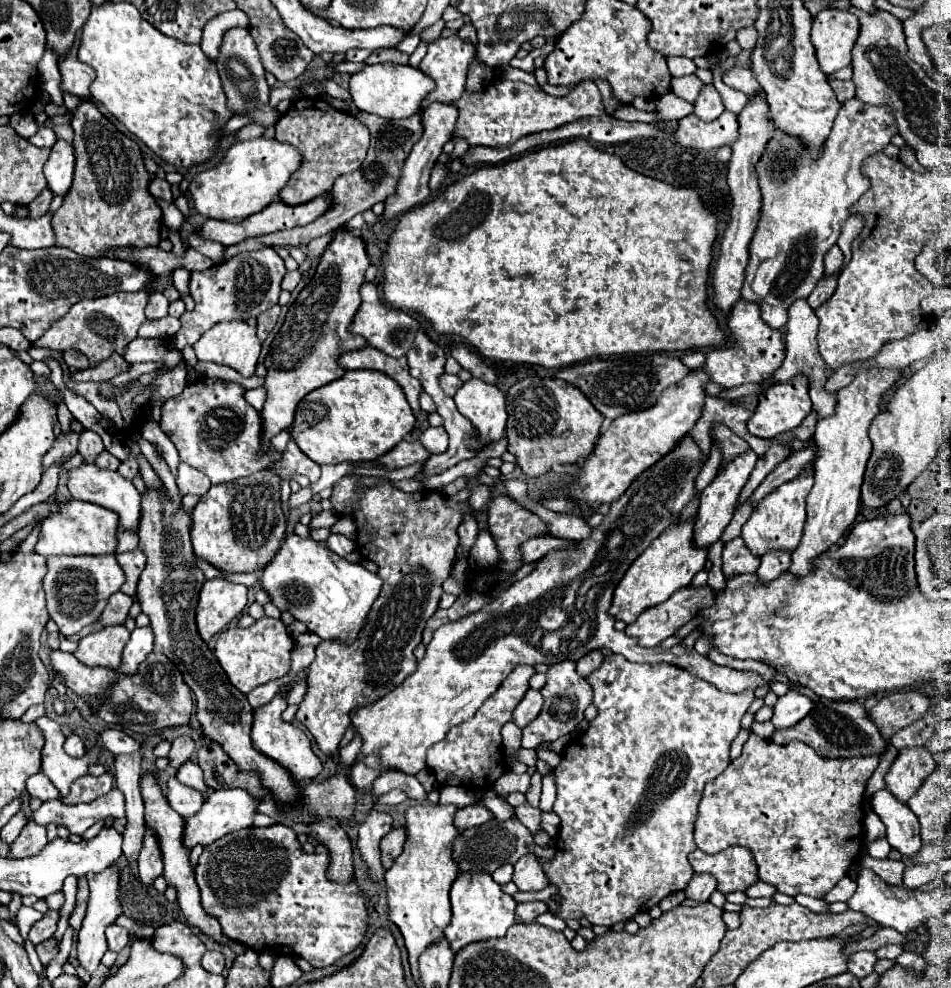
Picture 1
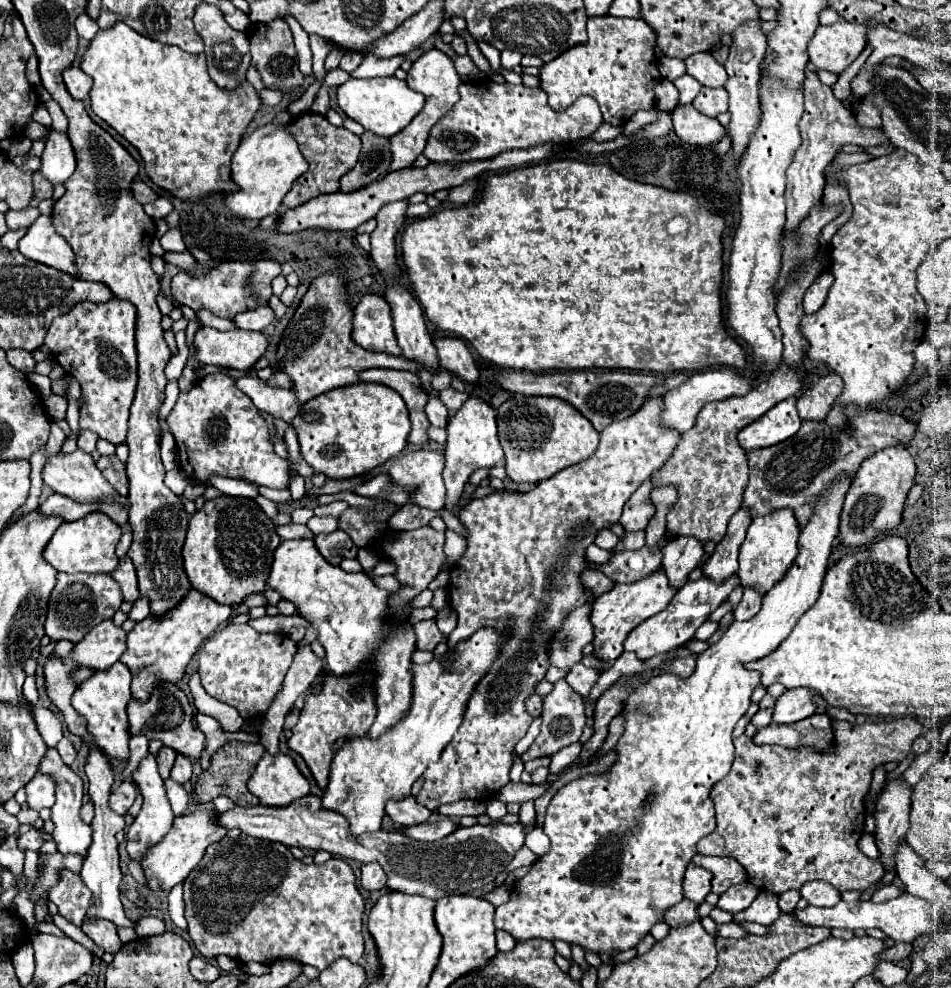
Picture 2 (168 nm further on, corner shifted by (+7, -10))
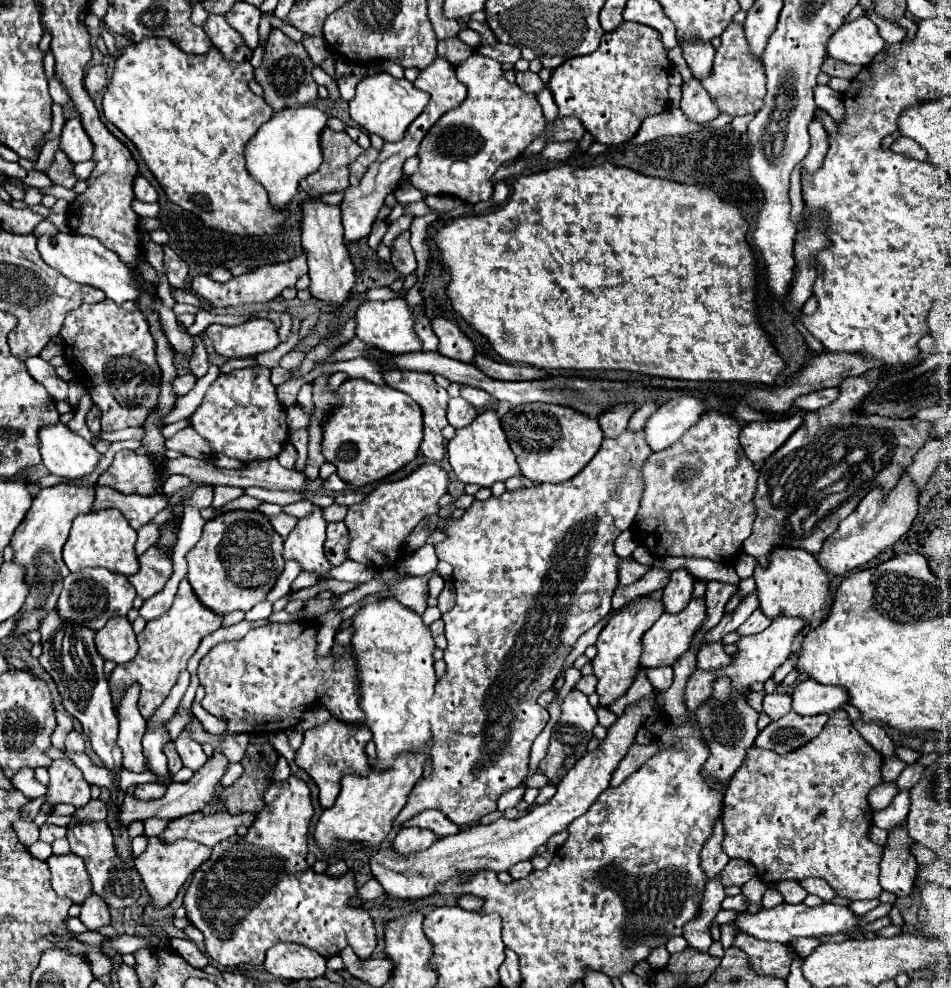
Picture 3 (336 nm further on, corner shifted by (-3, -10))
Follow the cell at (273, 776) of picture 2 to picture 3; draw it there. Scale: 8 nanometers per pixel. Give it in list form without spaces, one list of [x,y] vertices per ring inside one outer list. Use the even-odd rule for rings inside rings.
[[[290,776],[284,782],[270,782],[264,794],[264,810],[258,814],[246,836],[232,836],[212,848],[210,860],[192,874],[192,882],[184,896],[188,920],[204,934],[206,954],[222,968],[238,964],[264,964],[268,948],[280,942],[302,944],[324,958],[338,956],[344,948],[352,946],[360,960],[368,960],[376,946],[376,930],[368,910],[356,904],[358,888],[354,872],[348,870],[342,876],[318,874],[306,862],[306,830],[314,814],[310,786]]]

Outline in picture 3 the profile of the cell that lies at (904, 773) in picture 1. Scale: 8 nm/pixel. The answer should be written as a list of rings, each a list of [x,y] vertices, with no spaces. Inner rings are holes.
[[[904,824],[888,832],[888,844],[880,862],[880,886],[896,896],[908,896],[914,888],[918,862],[912,856],[914,838],[910,838]]]

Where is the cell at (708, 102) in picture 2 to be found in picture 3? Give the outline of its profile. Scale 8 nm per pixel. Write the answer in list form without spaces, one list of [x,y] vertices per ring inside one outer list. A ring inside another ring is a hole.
[[[730,24],[720,38],[722,38],[722,46],[716,50],[712,74],[702,82],[702,86],[710,94],[716,108],[724,114],[744,116],[758,112],[762,108],[762,100],[766,94],[766,76],[762,62],[750,60],[750,56],[746,56],[746,40],[742,36],[742,26]]]

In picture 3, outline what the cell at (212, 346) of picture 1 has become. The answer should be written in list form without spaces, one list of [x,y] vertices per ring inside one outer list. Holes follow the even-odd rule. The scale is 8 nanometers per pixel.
[[[250,318],[240,326],[210,324],[206,336],[212,340],[214,350],[226,358],[250,358],[280,344],[274,322],[266,318]]]

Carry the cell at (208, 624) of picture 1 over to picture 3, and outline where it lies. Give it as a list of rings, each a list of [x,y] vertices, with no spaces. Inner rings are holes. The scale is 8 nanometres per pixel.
[[[184,578],[180,582],[180,586],[178,586],[178,592],[176,592],[172,608],[166,614],[146,622],[146,628],[138,634],[140,652],[136,654],[136,658],[126,662],[126,664],[118,664],[114,668],[114,672],[110,674],[108,680],[110,680],[110,688],[112,688],[110,690],[112,692],[112,702],[116,704],[120,700],[120,696],[126,690],[128,684],[138,682],[142,686],[138,708],[140,708],[144,718],[150,718],[152,712],[170,694],[170,690],[176,684],[180,672],[186,670],[186,662],[192,658],[192,654],[196,652],[196,648],[202,642],[202,638],[208,636],[210,632],[218,630],[222,626],[222,620],[224,620],[224,616],[212,612],[210,608],[206,608],[198,600],[198,596],[192,590],[190,582]]]

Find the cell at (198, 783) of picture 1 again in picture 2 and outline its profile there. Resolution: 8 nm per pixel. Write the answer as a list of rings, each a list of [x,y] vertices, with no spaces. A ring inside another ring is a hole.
[[[176,754],[176,760],[174,760],[174,768],[172,768],[172,774],[170,774],[178,784],[184,784],[186,780],[190,780],[192,776],[192,762],[184,756],[184,754]]]

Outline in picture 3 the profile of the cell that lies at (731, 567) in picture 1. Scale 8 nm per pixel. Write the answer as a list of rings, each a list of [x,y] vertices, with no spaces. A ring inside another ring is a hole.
[[[692,598],[690,604],[680,610],[678,614],[670,614],[664,612],[654,624],[652,628],[646,632],[646,638],[642,642],[642,654],[640,654],[640,666],[642,668],[652,668],[652,666],[672,666],[676,662],[676,658],[680,658],[686,648],[690,648],[692,638],[696,636],[696,632],[702,628],[706,620],[706,600],[704,598]]]

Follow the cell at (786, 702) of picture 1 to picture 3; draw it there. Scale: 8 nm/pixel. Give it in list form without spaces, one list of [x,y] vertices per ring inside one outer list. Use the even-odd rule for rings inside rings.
[[[814,680],[798,682],[792,694],[792,710],[800,716],[830,714],[848,702],[846,690],[838,686],[824,686]]]

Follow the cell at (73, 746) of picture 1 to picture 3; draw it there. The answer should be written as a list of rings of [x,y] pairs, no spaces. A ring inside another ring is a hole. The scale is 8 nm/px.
[[[72,730],[66,738],[66,750],[68,752],[84,752],[84,738],[80,732]]]

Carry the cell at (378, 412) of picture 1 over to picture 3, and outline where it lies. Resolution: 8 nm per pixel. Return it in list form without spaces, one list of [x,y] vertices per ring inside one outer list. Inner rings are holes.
[[[346,380],[336,390],[336,396],[340,398],[340,406],[334,408],[322,426],[322,456],[326,462],[332,462],[338,468],[338,476],[352,486],[364,486],[372,484],[402,466],[406,466],[410,460],[414,460],[418,446],[422,442],[422,410],[408,394],[402,394],[390,386],[378,386],[368,380]]]

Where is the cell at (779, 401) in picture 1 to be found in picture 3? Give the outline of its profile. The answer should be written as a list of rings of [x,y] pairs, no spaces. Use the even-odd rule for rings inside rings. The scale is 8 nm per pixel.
[[[802,412],[788,414],[786,418],[772,418],[762,422],[750,422],[740,434],[740,444],[746,456],[754,464],[762,464],[772,452],[776,452],[790,436],[802,426]]]

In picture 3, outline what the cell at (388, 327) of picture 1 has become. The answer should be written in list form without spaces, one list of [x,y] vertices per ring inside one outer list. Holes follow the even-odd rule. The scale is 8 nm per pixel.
[[[394,298],[394,300],[384,300],[384,302],[382,300],[364,302],[356,312],[356,320],[358,320],[356,336],[362,342],[366,342],[378,350],[384,350],[390,354],[406,354],[406,352],[422,350],[420,340],[414,336],[412,312],[404,298]]]

